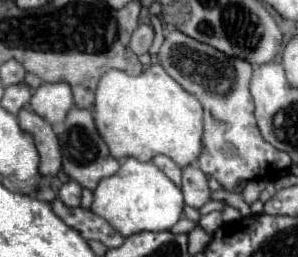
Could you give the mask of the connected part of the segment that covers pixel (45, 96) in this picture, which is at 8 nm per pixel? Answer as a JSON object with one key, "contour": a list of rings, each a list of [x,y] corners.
{"contour":[[[43,83],[31,97],[31,109],[51,125],[63,121],[73,107],[73,95],[67,83]]]}

